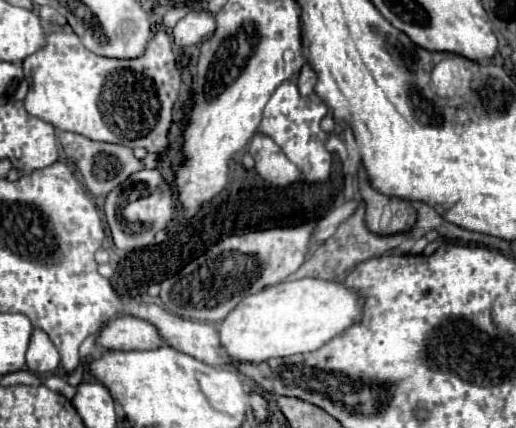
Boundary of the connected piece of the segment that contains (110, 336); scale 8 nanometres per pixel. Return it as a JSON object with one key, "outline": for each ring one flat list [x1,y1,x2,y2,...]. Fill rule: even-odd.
{"outline":[[122,315,112,321,108,321,98,337,98,345,104,349,158,349,164,345,164,339,160,337,158,329,144,319]]}

